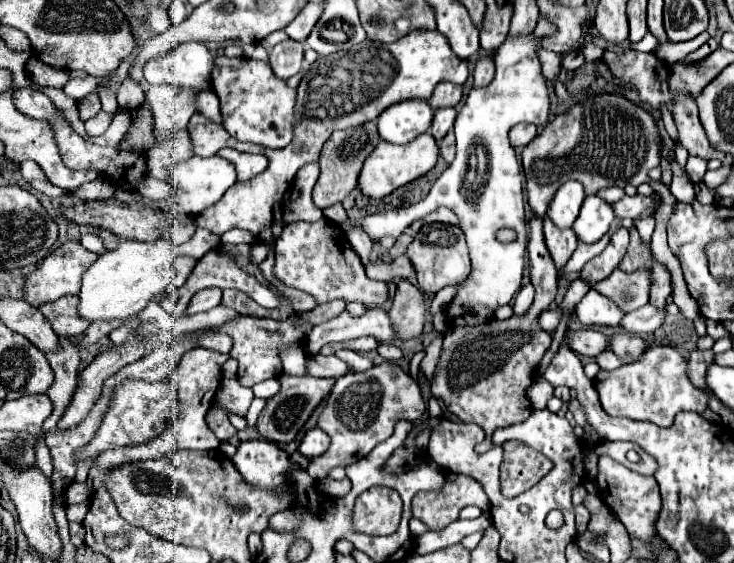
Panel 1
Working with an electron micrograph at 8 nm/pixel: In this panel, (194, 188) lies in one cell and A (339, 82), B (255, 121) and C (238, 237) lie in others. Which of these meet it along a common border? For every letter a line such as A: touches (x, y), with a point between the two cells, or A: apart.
A: touches (216, 202)
B: apart
C: apart

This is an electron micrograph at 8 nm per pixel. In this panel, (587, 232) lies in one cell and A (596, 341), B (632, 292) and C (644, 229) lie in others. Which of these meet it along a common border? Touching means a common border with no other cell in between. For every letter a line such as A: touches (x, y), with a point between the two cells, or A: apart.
A: apart
B: apart
C: apart

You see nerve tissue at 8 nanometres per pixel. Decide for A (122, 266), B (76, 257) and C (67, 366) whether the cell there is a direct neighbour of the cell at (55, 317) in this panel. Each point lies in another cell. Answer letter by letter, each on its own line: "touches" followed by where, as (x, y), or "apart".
A: touches (79, 313)
B: touches (58, 298)
C: touches (67, 336)

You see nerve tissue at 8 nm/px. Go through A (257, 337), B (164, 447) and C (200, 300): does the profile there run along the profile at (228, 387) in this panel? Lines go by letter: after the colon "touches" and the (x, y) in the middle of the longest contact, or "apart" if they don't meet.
A: touches (242, 384)
B: touches (217, 390)
C: apart

